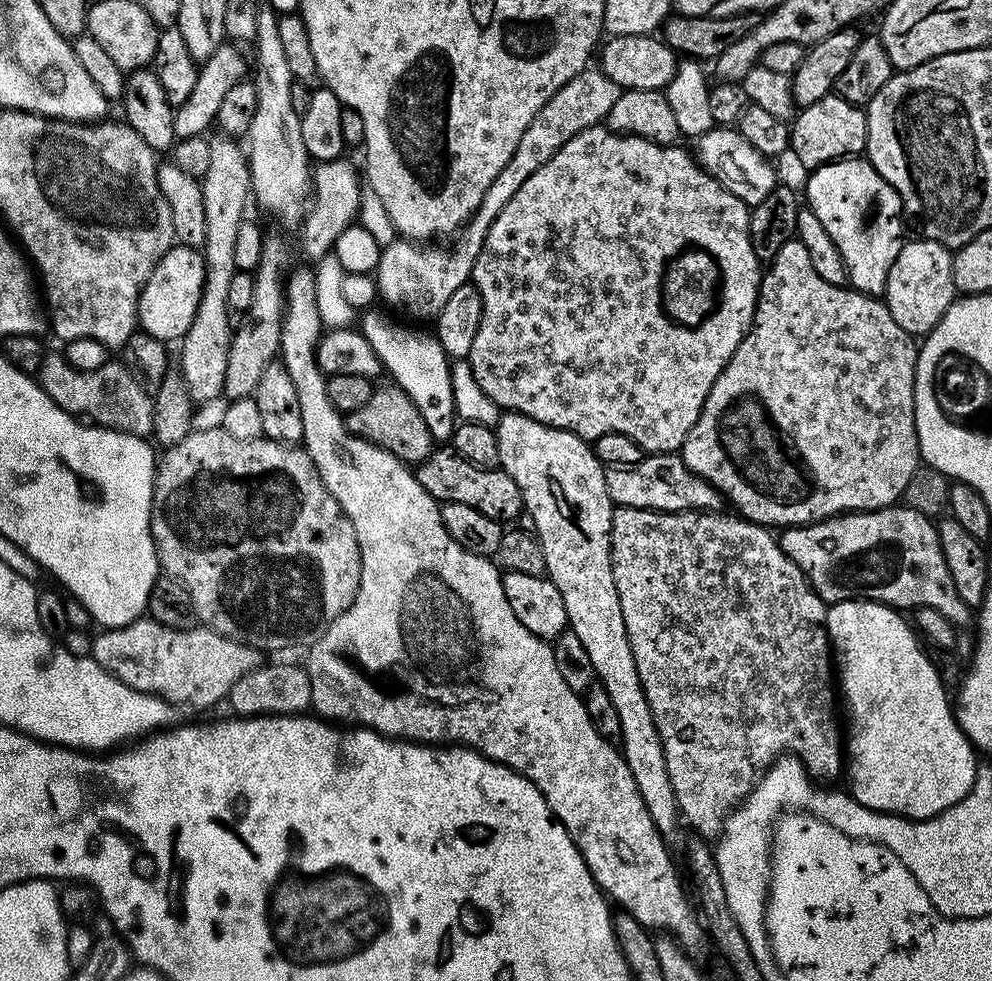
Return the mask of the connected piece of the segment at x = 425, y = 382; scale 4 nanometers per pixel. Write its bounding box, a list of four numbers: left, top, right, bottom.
[358,310,456,442]

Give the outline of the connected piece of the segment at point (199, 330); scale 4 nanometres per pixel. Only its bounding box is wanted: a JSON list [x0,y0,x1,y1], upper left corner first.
[179,138,252,405]

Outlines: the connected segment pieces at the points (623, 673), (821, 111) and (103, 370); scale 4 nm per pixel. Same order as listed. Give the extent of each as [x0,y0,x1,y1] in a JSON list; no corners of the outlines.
[[494,412,682,841],[790,94,868,170],[38,351,153,438]]

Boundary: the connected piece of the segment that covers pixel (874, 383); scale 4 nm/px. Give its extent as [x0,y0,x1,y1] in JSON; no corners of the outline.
[682,238,921,526]

